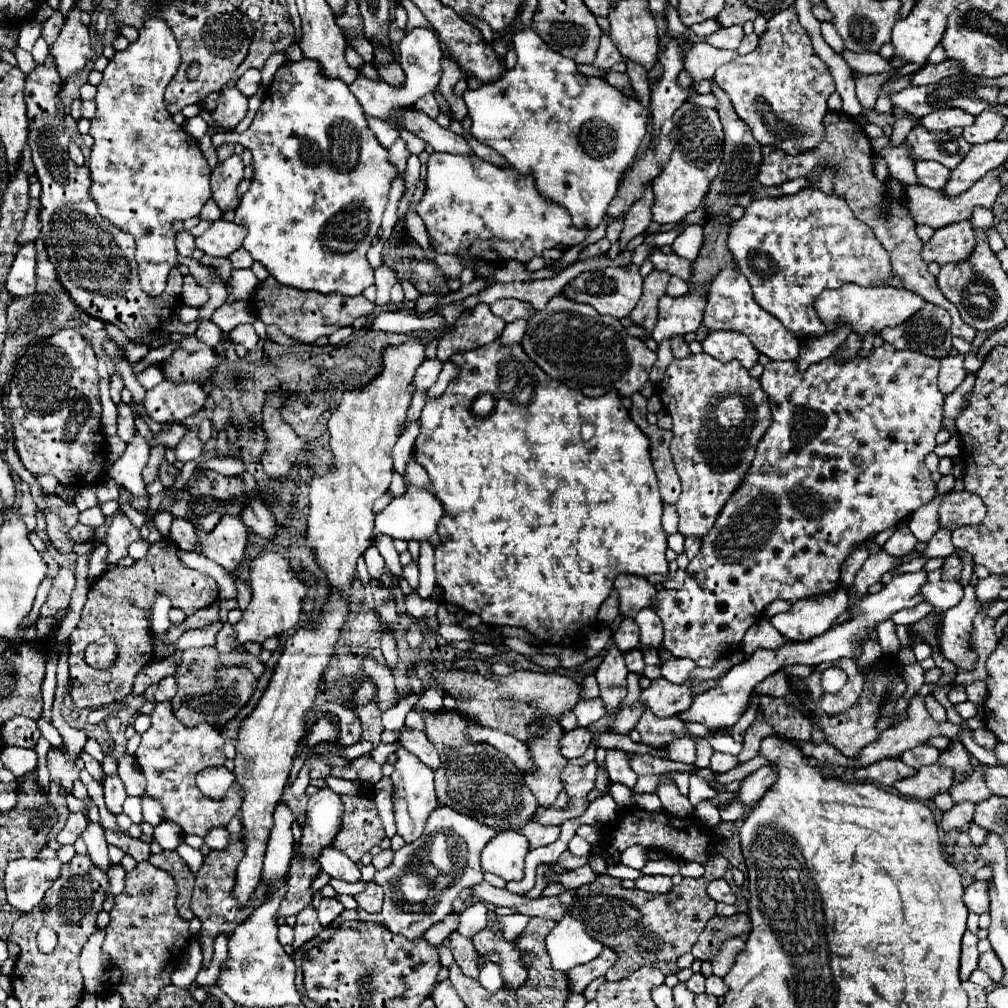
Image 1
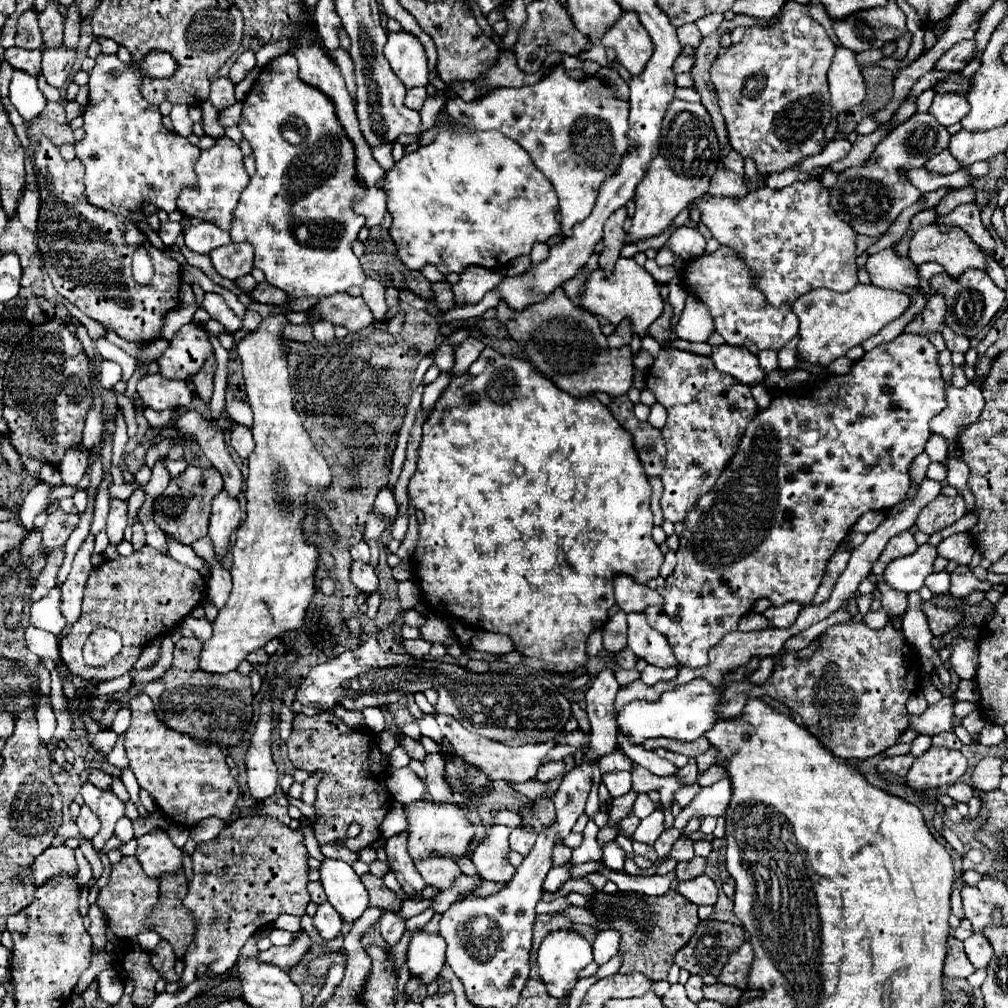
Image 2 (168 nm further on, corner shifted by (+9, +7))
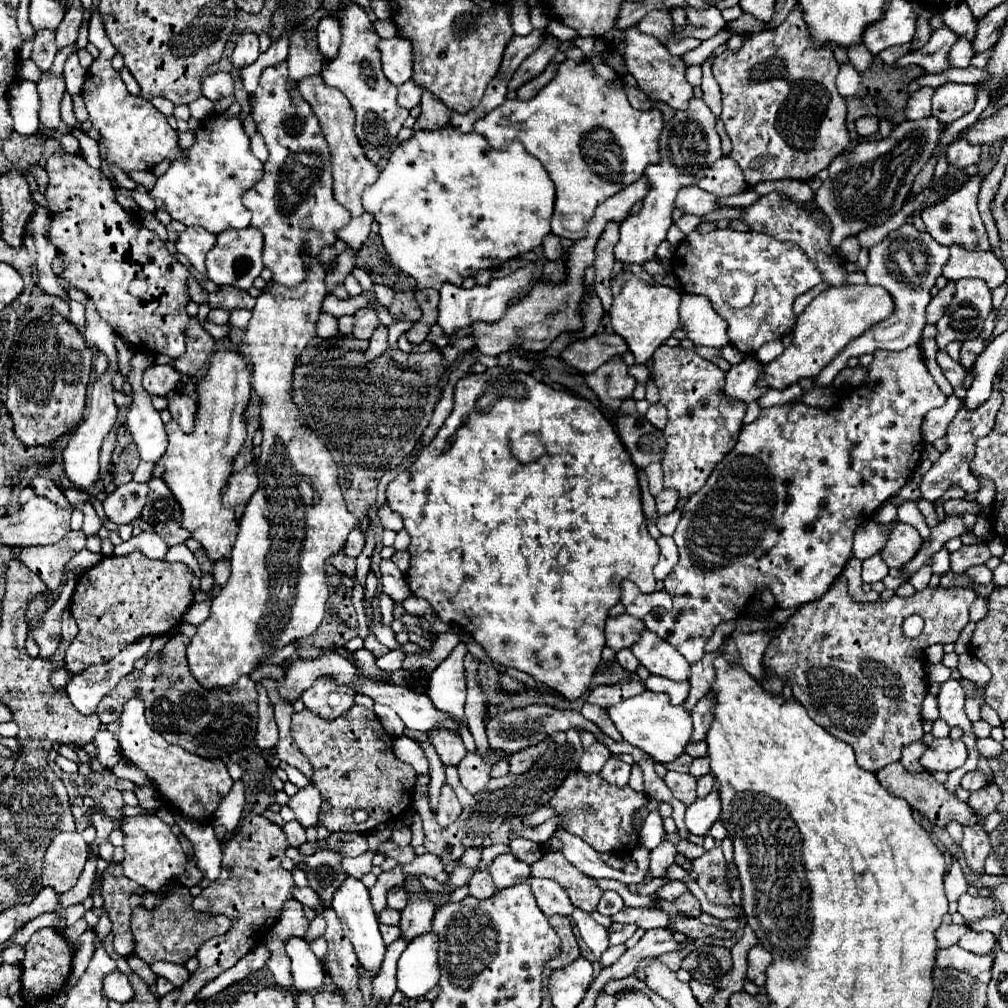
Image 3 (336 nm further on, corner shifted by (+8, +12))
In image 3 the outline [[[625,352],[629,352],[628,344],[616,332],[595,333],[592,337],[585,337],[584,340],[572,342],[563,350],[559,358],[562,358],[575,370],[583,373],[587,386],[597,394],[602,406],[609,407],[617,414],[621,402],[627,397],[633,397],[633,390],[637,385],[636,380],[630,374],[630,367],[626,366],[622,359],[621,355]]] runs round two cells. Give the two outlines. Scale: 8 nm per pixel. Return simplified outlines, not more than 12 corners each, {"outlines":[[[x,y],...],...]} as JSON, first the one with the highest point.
{"outlines":[[[616,332],[572,342],[559,358],[589,373],[625,352]],[[621,355],[583,373],[602,406],[617,414],[637,383]]]}

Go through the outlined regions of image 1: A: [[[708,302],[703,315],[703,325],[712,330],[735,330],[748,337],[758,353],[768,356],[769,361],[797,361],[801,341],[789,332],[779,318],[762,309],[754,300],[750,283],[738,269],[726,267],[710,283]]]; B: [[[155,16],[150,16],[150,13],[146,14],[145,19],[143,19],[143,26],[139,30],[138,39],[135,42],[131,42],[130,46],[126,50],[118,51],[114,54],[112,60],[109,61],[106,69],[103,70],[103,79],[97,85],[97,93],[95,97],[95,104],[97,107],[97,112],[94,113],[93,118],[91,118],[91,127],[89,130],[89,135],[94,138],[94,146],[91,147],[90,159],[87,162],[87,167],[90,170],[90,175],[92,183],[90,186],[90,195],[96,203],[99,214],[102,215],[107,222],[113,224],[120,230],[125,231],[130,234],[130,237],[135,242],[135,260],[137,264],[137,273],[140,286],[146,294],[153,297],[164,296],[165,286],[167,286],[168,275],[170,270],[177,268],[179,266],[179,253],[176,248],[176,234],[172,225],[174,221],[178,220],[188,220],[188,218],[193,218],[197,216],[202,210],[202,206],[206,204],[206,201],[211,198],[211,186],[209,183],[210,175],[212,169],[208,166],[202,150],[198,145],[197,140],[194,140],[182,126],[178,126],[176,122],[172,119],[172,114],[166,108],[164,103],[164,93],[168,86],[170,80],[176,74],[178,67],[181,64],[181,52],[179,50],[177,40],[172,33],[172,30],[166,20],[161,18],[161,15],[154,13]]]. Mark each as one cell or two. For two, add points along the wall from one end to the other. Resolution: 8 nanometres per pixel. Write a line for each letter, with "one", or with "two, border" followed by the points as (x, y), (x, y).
A: one
B: one

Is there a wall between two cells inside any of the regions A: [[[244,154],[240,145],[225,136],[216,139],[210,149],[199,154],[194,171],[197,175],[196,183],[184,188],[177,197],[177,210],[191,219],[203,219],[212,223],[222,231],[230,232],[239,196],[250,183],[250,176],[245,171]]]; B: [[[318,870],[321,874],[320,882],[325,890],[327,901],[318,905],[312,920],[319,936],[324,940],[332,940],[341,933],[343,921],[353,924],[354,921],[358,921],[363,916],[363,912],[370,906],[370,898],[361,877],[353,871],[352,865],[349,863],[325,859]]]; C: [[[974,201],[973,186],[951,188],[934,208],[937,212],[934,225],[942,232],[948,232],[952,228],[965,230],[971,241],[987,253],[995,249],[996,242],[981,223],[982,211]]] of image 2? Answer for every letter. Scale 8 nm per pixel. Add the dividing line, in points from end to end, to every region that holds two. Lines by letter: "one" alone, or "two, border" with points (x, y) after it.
A: one
B: two, border (327, 900), (336, 911), (342, 921)
C: two, border (973, 203), (966, 202), (955, 206), (942, 216), (940, 214), (937, 215)

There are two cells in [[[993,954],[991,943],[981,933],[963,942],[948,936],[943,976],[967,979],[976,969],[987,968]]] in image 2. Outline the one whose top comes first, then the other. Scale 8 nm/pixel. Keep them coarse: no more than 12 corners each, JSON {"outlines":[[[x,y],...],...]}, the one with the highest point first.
{"outlines":[[[974,933],[963,942],[976,969],[989,966],[993,948],[985,935]],[[948,936],[943,976],[967,979],[975,966]]]}

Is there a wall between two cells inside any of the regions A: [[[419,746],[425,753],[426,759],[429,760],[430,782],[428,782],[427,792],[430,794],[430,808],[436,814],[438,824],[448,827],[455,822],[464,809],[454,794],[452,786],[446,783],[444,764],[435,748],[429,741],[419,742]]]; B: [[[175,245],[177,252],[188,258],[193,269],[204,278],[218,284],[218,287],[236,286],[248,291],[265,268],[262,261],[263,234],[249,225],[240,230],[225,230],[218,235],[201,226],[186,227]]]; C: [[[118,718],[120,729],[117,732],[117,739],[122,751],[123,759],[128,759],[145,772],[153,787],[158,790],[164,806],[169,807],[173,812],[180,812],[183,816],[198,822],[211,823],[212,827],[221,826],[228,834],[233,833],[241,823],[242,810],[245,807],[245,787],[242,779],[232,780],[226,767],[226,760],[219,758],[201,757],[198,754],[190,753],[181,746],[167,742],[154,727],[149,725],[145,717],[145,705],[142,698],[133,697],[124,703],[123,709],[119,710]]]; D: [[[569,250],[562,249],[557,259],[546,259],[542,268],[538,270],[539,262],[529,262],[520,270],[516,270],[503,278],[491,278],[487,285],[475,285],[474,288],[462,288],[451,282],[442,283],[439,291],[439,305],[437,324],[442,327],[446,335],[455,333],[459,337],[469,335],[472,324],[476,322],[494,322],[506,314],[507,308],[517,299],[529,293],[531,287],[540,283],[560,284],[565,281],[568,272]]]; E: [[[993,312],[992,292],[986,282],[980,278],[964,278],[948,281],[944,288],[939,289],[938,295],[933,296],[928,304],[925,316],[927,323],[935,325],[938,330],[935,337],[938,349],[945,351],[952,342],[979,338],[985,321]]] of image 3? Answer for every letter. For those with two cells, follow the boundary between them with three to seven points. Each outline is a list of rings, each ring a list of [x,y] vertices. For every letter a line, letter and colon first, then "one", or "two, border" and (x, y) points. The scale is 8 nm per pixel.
A: two, border (446, 784), (440, 789), (436, 814)
B: two, border (217, 235), (214, 245), (204, 256), (206, 277)
C: two, border (234, 782), (217, 806), (210, 821)
D: one
E: two, border (955, 281), (951, 300), (935, 324)

